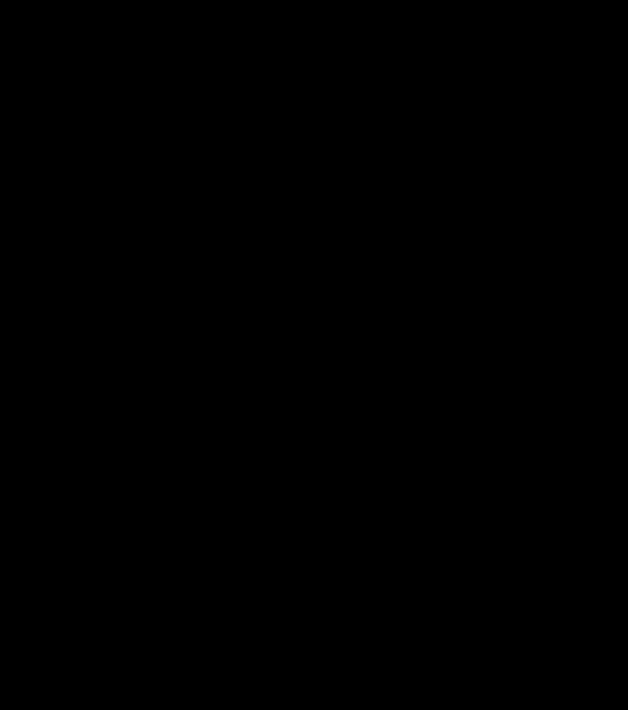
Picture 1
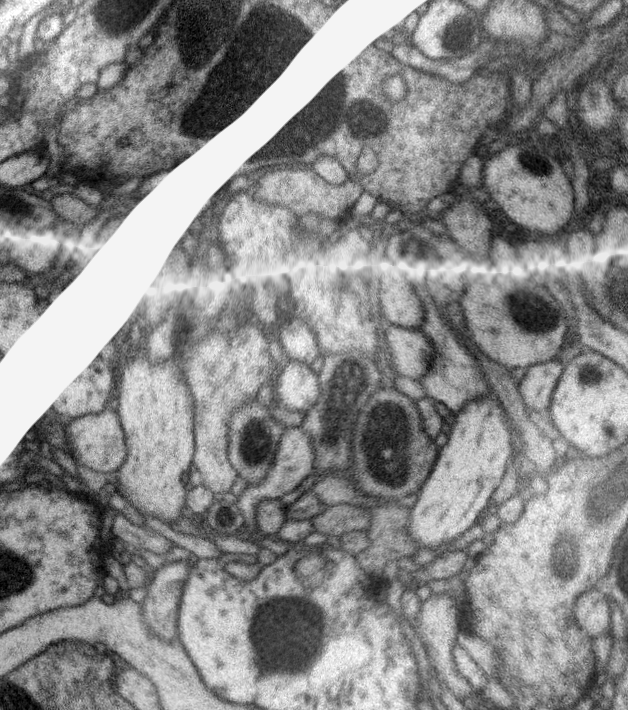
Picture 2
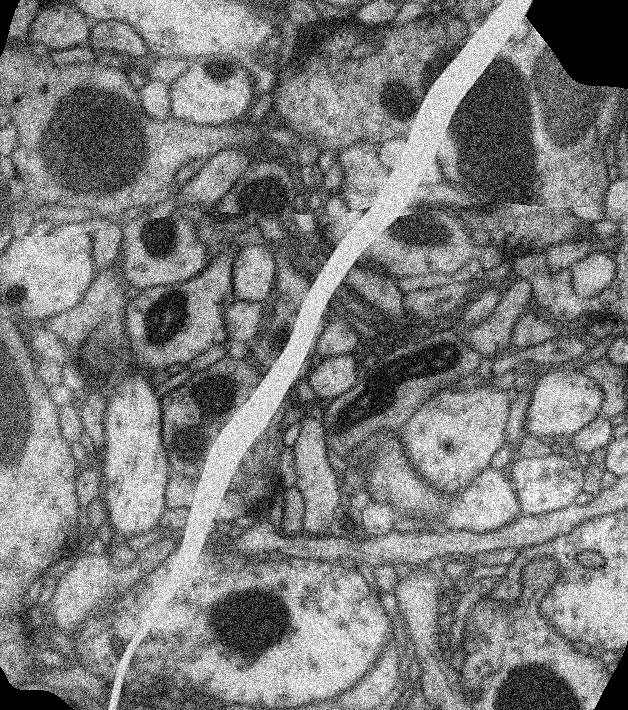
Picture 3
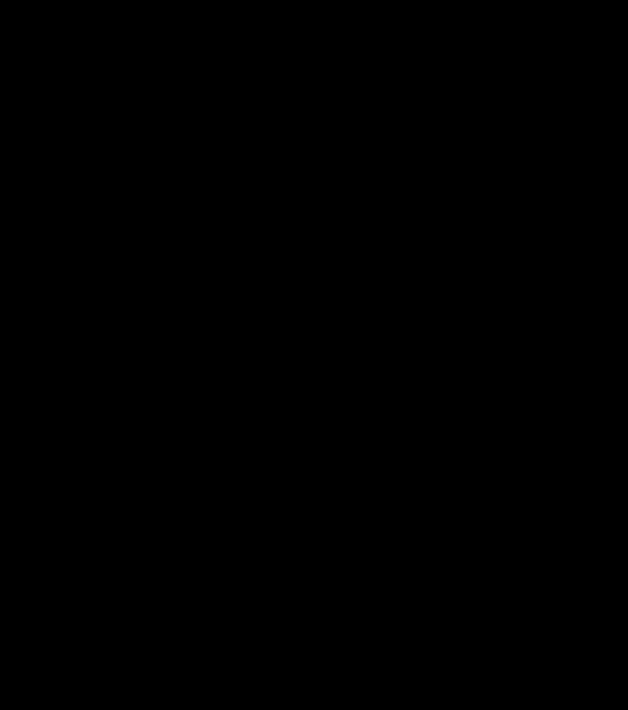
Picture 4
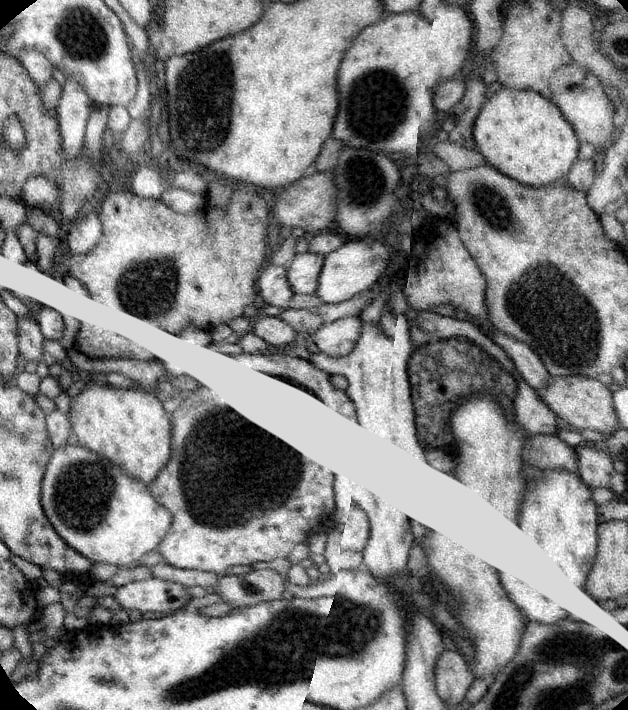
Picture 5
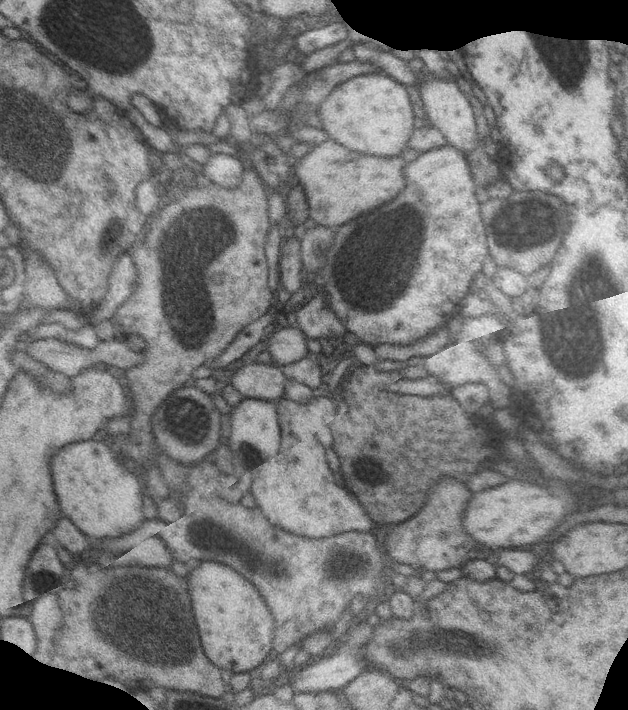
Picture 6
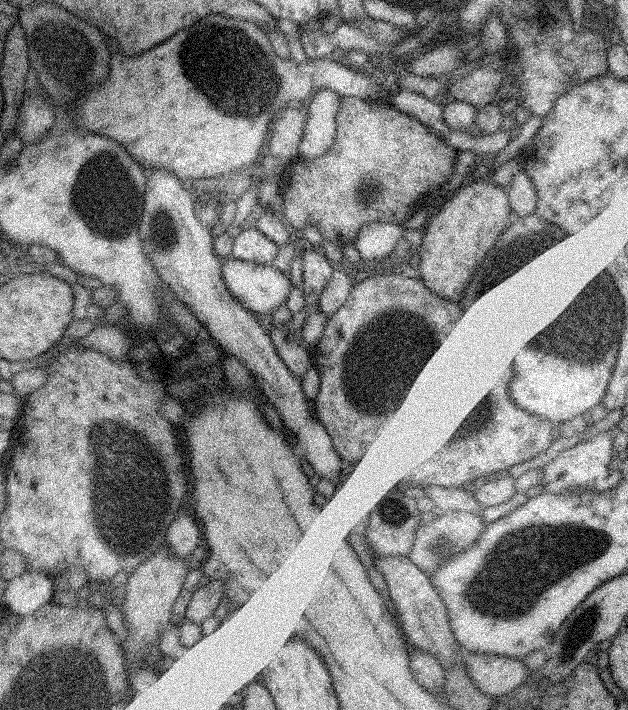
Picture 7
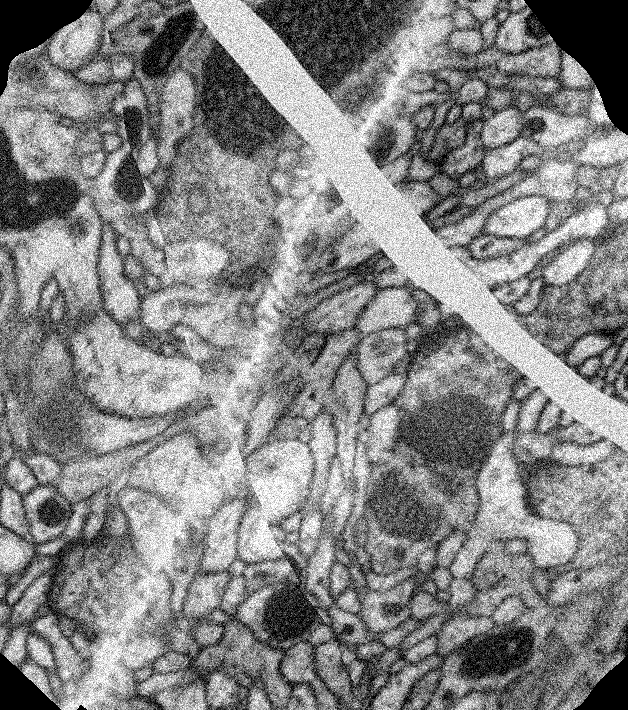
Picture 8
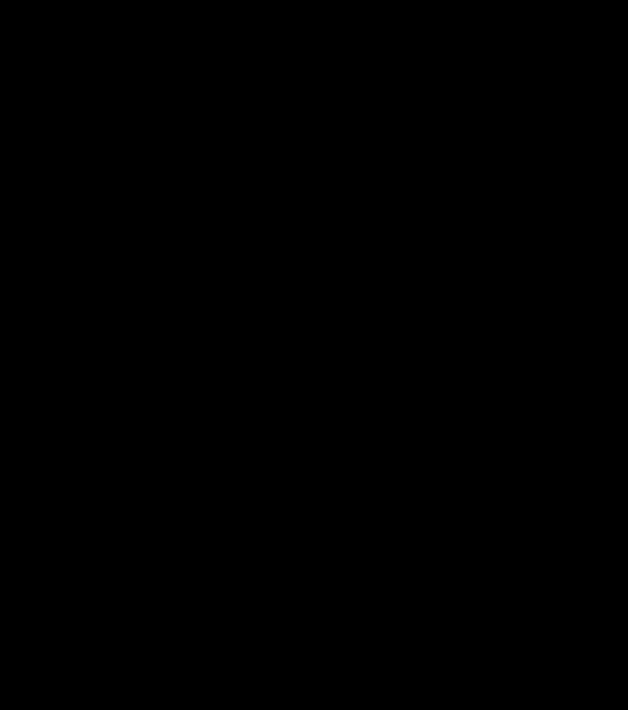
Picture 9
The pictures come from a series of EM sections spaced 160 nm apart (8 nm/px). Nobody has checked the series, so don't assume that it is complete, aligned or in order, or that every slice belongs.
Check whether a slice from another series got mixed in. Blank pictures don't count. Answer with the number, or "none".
8

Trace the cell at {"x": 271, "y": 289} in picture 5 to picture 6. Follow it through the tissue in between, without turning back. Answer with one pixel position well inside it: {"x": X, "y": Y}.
{"x": 286, "y": 347}

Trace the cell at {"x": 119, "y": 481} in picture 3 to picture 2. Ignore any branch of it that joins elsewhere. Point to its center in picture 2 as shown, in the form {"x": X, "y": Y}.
{"x": 469, "y": 467}

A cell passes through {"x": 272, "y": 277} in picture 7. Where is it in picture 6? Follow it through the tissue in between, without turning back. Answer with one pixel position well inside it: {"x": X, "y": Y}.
{"x": 256, "y": 440}

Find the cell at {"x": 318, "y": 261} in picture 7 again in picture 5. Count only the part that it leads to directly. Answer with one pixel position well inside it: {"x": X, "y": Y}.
{"x": 279, "y": 334}

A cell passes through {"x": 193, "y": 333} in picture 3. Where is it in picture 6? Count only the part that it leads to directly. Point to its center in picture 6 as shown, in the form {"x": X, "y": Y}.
{"x": 293, "y": 482}

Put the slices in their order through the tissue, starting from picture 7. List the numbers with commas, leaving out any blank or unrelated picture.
7, 5, 6, 3, 2

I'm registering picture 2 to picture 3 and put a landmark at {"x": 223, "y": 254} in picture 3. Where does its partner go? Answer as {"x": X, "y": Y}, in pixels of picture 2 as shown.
{"x": 433, "y": 302}

